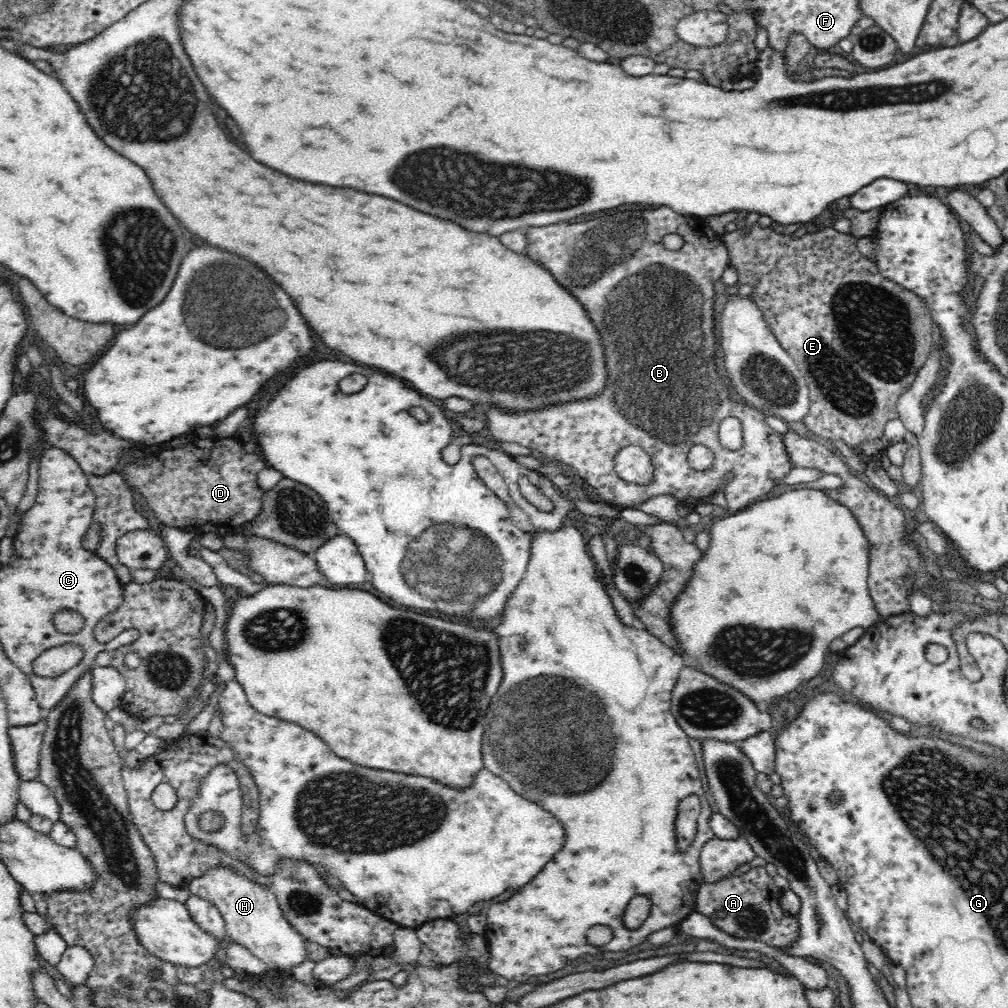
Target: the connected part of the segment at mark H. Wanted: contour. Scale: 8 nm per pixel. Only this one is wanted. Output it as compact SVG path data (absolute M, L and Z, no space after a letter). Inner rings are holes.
M224 867L210 869L204 876L192 879L185 887L190 894L218 907L224 917L224 928L228 936L266 963L271 971L288 973L310 959L304 943L306 938L286 920L276 895L270 889Z

